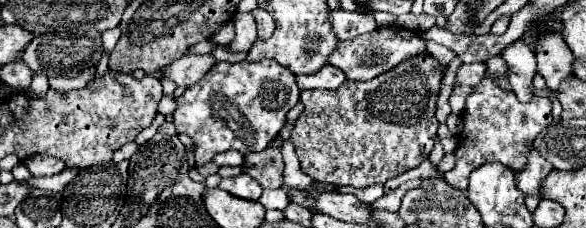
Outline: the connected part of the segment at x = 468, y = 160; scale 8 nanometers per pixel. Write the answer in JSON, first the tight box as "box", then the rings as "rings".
{"box":[443,55,553,191],"rings":[[[501,55],[489,57],[485,65],[487,75],[483,77],[483,83],[479,83],[473,93],[467,95],[467,105],[461,115],[463,131],[457,137],[459,147],[455,151],[455,167],[443,173],[443,179],[459,191],[467,191],[469,173],[487,161],[501,161],[513,173],[523,171],[527,163],[527,151],[531,151],[535,135],[539,135],[539,131],[543,131],[553,121],[549,99],[537,97],[531,103],[519,103],[513,91],[499,87],[497,79],[507,77],[507,63],[503,63]]]}

